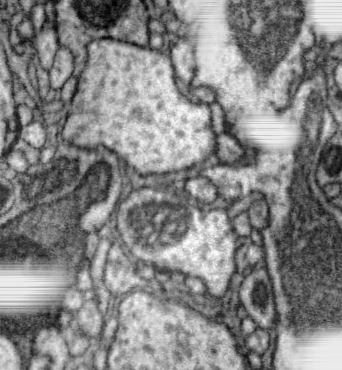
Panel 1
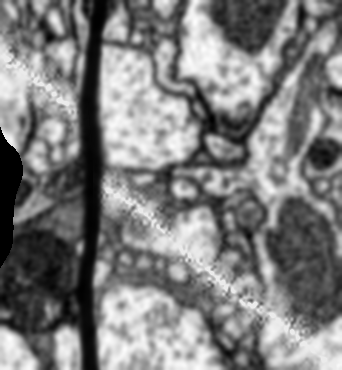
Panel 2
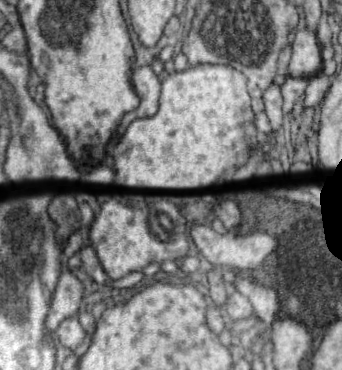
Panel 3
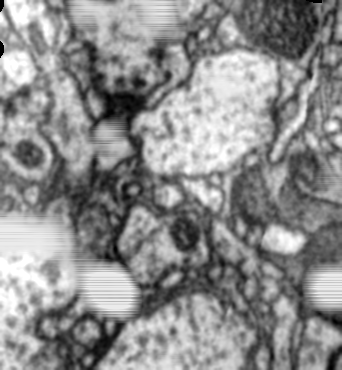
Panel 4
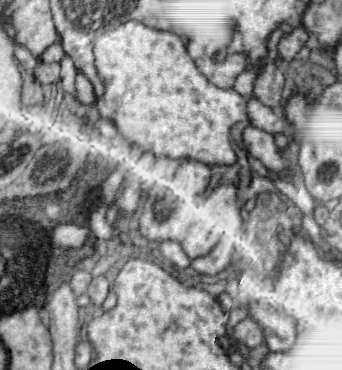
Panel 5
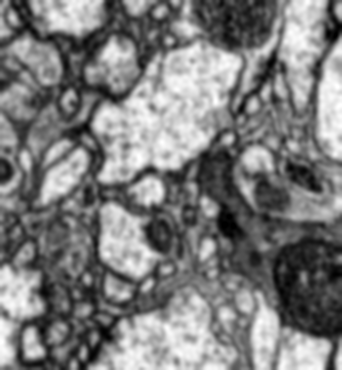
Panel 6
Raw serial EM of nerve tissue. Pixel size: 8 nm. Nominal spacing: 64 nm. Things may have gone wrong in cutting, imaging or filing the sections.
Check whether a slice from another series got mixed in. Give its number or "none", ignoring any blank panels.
none

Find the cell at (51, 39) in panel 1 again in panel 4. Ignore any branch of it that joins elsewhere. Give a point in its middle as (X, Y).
(333, 53)

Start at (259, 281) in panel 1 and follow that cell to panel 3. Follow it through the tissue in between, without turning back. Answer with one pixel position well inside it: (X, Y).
(67, 298)

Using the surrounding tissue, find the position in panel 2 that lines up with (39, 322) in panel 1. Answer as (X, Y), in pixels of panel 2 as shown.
(59, 317)

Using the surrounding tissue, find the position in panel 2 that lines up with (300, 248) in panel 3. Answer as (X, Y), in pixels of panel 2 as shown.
(50, 260)

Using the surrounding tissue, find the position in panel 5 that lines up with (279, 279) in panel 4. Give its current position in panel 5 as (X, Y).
(69, 275)

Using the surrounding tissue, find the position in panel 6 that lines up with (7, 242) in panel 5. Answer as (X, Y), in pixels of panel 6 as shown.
(319, 263)

